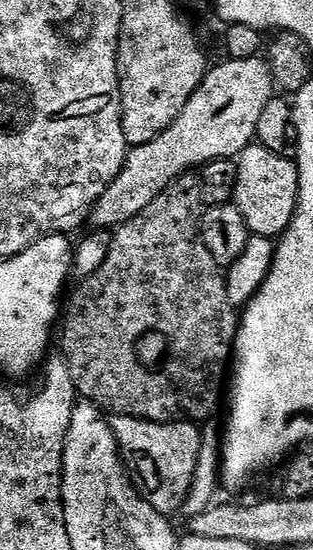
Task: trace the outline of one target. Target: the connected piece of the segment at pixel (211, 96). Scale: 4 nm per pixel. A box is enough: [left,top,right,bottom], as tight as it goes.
[93,57,275,231]

